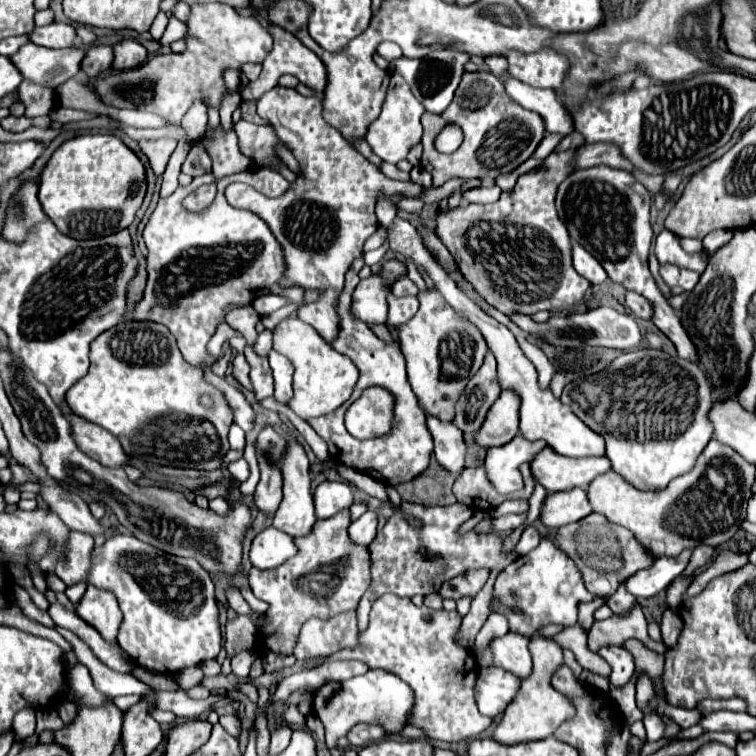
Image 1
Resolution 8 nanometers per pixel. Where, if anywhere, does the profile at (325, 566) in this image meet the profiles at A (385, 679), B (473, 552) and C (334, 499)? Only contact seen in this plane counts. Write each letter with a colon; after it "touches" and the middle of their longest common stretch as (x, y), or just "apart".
A: apart
B: touches (370, 576)
C: touches (334, 514)

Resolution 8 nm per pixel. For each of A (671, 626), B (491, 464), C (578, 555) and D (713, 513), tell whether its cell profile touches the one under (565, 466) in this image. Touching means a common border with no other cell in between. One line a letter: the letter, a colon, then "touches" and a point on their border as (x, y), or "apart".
A: apart
B: touches (538, 452)
C: apart
D: touches (598, 476)

